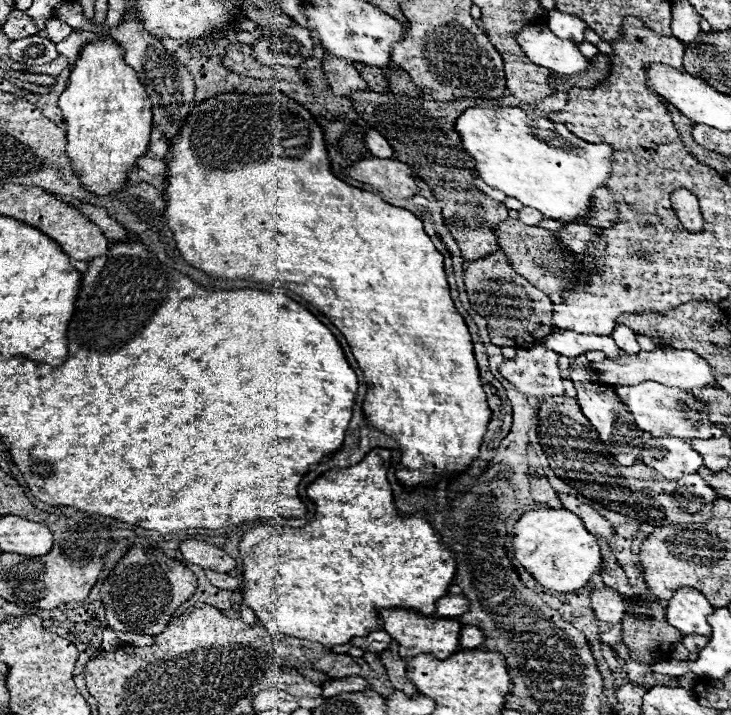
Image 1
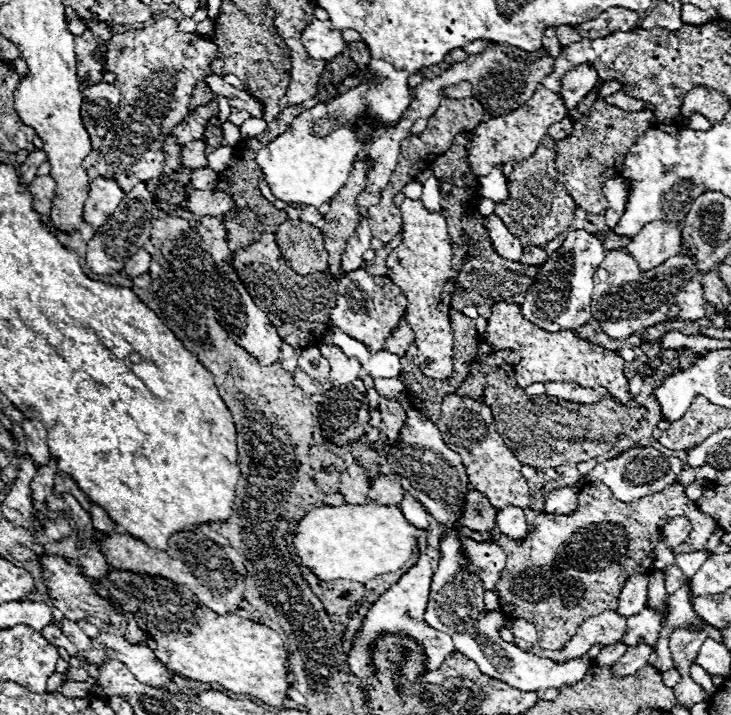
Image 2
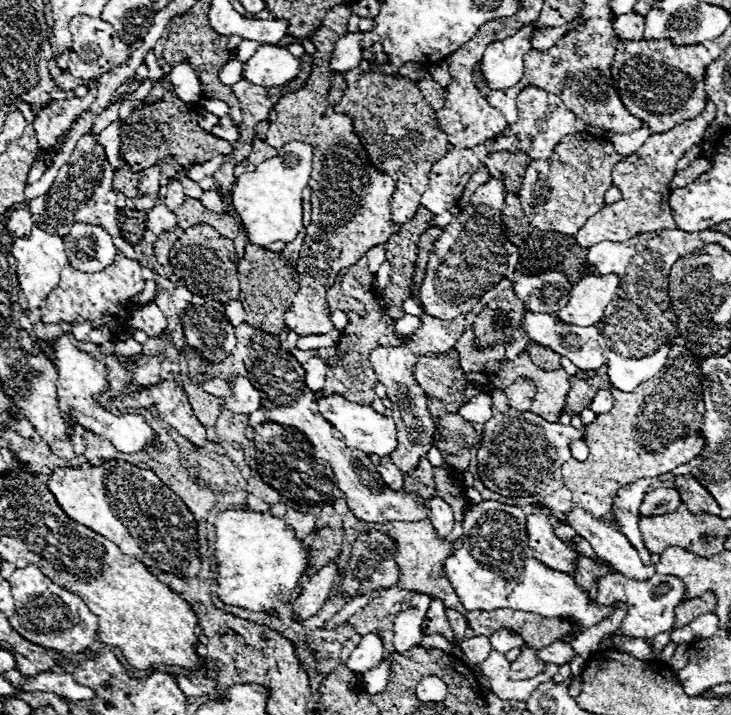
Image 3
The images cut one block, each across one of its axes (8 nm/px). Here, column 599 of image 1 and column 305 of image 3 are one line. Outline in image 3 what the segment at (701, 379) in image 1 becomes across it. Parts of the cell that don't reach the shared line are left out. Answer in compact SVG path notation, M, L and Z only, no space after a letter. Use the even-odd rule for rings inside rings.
M312 356L304 364L304 370L306 370L304 378L306 378L308 388L312 388L312 392L320 394L322 388L324 388L324 382L326 382L326 364L318 356Z

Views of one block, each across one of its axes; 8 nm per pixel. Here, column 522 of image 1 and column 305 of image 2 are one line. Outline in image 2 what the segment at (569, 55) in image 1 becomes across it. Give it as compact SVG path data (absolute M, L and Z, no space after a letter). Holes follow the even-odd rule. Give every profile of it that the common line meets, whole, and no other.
M314 20L302 32L302 46L314 60L332 60L346 48L346 42L340 30L330 28L330 20Z

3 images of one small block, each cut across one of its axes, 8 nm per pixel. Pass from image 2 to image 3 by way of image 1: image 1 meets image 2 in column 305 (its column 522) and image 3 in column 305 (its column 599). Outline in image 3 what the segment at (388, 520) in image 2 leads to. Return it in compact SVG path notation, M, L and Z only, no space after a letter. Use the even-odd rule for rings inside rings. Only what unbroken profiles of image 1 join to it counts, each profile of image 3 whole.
M226 510L216 518L216 582L218 596L226 604L254 612L274 610L286 604L308 570L308 556L310 550L296 538L294 528L270 512Z

